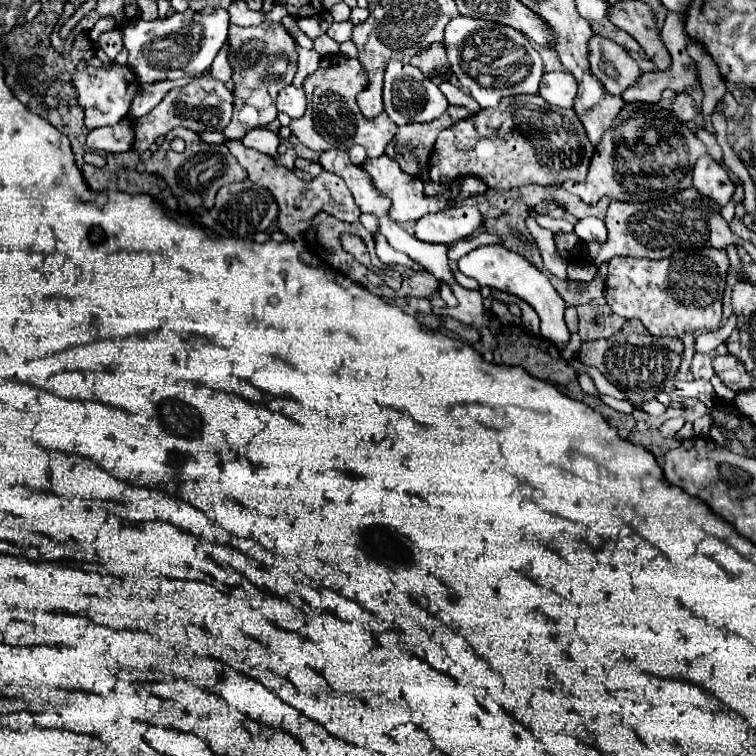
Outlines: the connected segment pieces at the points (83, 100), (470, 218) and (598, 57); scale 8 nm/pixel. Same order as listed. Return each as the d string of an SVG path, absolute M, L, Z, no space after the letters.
M87 66L85 70L79 70L73 74L73 86L79 94L79 104L85 108L85 126L89 130L111 126L121 122L129 116L131 102L139 90L139 80L135 80L135 74L127 66L109 66L109 68L93 68Z
M475 206L447 208L447 212L435 212L435 216L423 216L415 224L415 236L429 244L453 244L475 234L483 226L485 218Z
M591 36L591 72L601 80L609 94L621 96L629 86L633 86L641 78L641 70L637 62L615 42L603 36Z

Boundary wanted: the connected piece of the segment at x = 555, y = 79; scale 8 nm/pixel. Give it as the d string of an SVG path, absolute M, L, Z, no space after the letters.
M547 72L543 74L539 94L551 106L571 108L577 96L577 80L569 72Z

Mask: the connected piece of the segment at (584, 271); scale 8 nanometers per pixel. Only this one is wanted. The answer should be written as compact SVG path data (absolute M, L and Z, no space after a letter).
M569 264L567 268L567 276L577 282L591 282L595 274L597 274L597 268L593 264Z

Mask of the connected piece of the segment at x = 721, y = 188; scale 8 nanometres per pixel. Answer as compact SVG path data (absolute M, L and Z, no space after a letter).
M709 154L697 160L693 168L693 186L699 190L699 194L715 200L719 208L723 208L735 192L735 184L731 182L727 170Z

